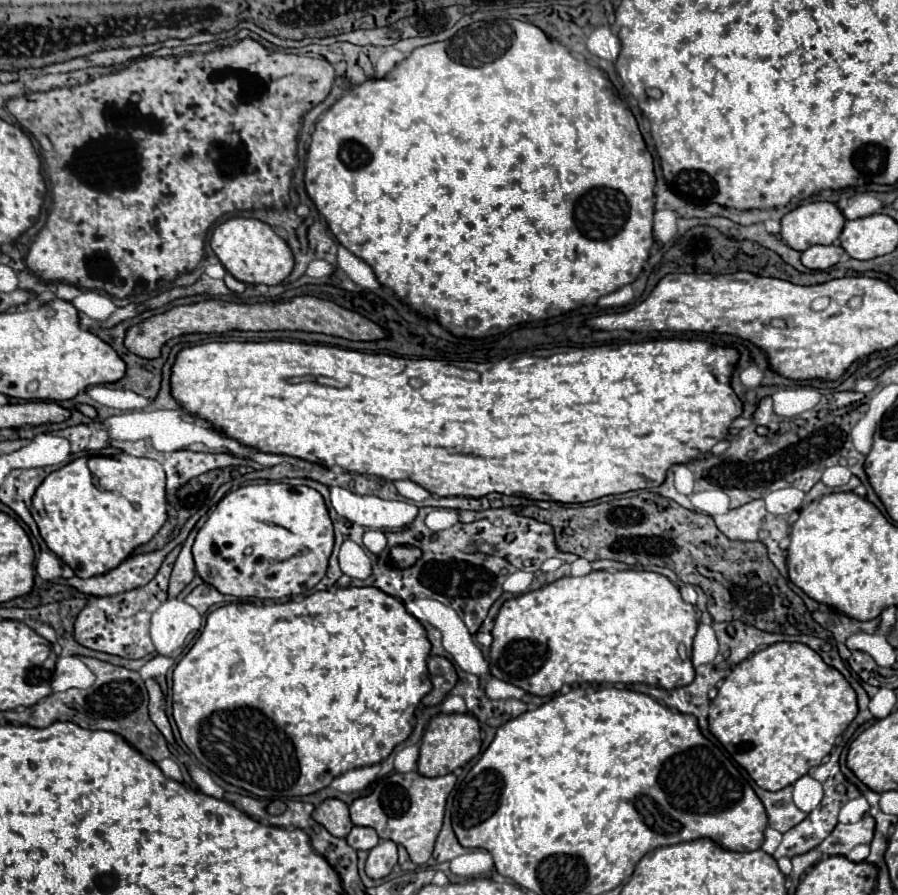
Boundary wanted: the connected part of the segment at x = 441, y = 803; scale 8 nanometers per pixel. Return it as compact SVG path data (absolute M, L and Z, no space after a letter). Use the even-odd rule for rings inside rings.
M416 771L392 773L380 779L370 795L360 797L350 805L352 823L358 827L372 827L380 839L402 845L416 865L424 865L432 857L436 837L442 829L446 799L454 789L454 783L456 775L452 773L432 779L422 777Z

